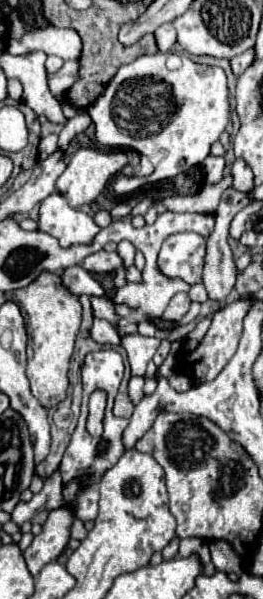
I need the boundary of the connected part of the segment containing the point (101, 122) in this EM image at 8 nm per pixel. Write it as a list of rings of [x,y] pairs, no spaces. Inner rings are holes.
[[[183,50],[181,57],[174,57],[174,59],[169,60],[169,53],[155,53],[155,55],[141,55],[141,57],[137,57],[133,63],[127,63],[127,65],[123,65],[119,71],[117,71],[117,75],[109,81],[109,85],[107,85],[107,89],[105,89],[105,93],[89,107],[89,115],[91,115],[91,119],[93,119],[93,123],[95,123],[95,127],[97,127],[97,141],[101,143],[101,145],[105,145],[105,147],[111,147],[111,149],[133,149],[133,151],[137,151],[141,156],[148,157],[155,169],[153,171],[153,175],[149,177],[149,179],[115,179],[113,181],[113,189],[115,189],[115,193],[119,193],[119,195],[125,195],[125,193],[133,193],[133,191],[137,191],[139,187],[143,187],[143,185],[149,185],[149,183],[157,183],[157,181],[163,181],[163,179],[171,179],[171,177],[175,177],[175,175],[179,175],[179,173],[185,173],[185,171],[189,171],[191,167],[195,167],[195,165],[201,165],[203,161],[205,161],[205,157],[209,155],[209,147],[211,147],[211,143],[215,143],[219,137],[221,137],[221,133],[225,131],[225,127],[227,127],[227,123],[229,123],[229,97],[227,97],[227,79],[225,79],[225,73],[223,73],[223,69],[217,65],[217,59],[209,56],[195,56],[187,53],[187,51]]]

